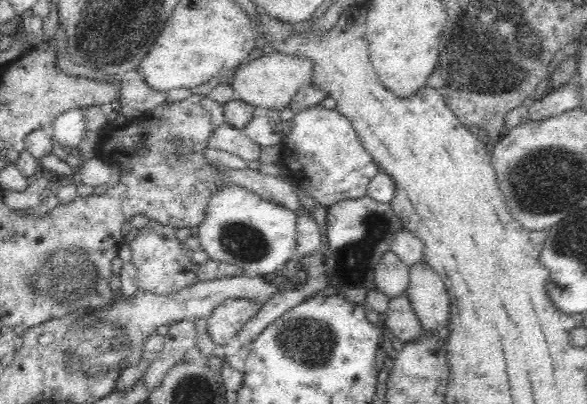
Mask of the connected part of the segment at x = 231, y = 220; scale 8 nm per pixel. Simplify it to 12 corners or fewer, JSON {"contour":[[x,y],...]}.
{"contour":[[239,185],[215,189],[197,237],[247,277],[282,272],[295,212]]}

